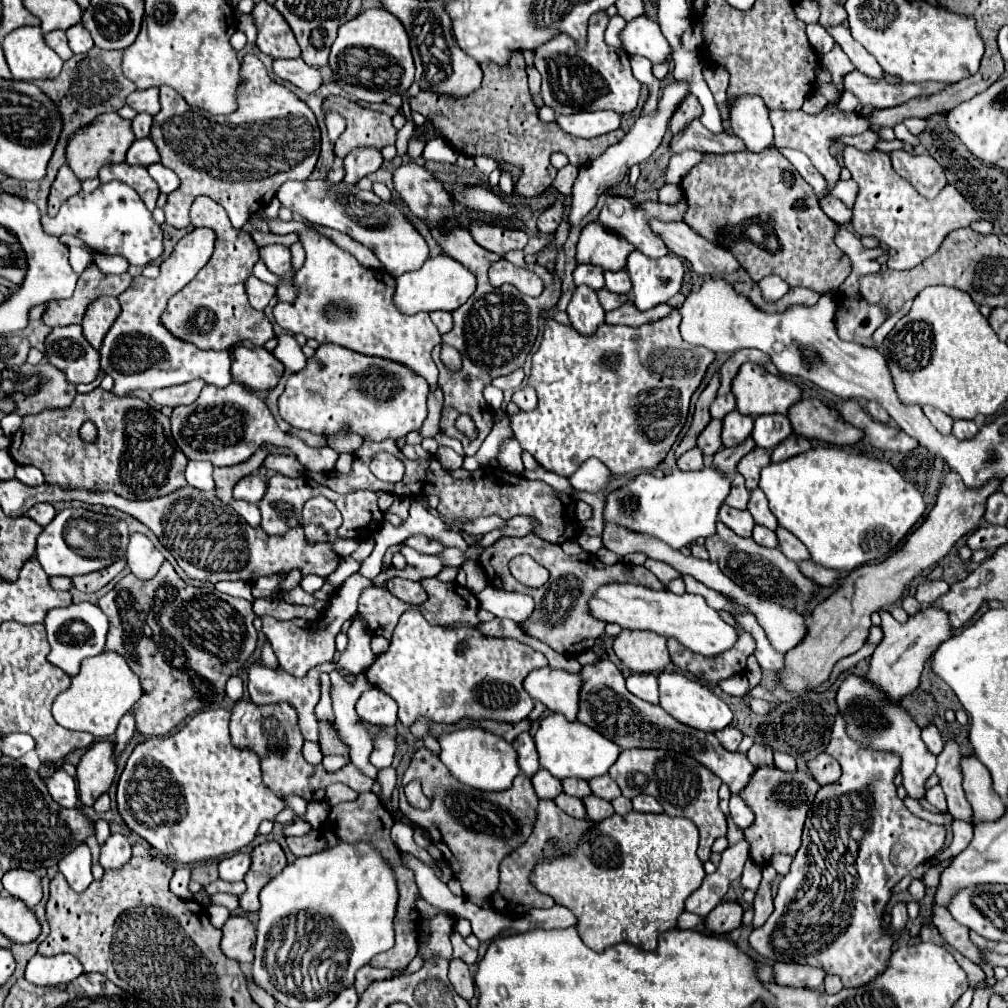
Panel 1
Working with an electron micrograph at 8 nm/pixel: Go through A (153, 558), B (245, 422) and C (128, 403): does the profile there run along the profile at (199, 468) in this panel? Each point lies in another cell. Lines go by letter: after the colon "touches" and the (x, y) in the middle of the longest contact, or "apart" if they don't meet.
A: apart
B: touches (203, 460)
C: touches (183, 473)

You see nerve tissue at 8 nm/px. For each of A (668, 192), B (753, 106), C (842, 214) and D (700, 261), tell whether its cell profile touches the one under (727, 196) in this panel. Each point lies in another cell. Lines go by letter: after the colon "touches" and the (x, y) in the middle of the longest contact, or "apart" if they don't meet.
A: touches (680, 190)
B: touches (760, 151)
C: touches (826, 213)
D: touches (714, 244)

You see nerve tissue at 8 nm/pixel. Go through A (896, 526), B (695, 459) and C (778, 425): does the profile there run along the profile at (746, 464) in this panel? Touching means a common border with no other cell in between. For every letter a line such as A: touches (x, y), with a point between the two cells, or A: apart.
A: touches (759, 474)
B: apart
C: touches (762, 448)

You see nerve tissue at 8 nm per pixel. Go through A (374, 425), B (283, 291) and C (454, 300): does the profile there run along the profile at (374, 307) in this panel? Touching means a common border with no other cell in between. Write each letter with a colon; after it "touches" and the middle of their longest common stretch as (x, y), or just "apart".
A: touches (379, 356)
B: touches (295, 292)
C: touches (398, 309)

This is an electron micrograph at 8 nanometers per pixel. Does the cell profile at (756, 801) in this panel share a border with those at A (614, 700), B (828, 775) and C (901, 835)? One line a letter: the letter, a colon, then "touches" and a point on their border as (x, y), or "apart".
A: touches (748, 783)
B: touches (811, 776)
C: touches (805, 820)

